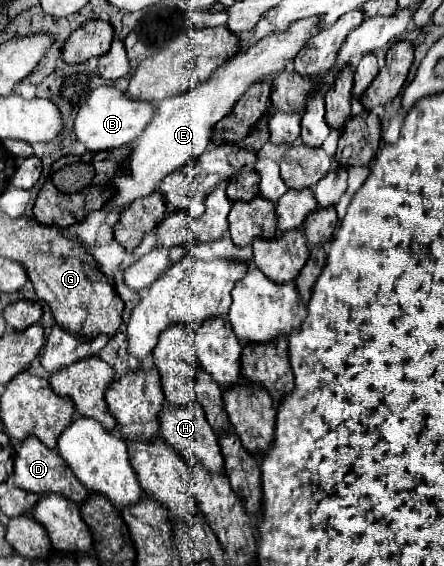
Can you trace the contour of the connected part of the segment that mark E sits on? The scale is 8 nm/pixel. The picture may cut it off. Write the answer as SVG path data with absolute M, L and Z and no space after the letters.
M310 16L306 20L292 22L284 32L272 32L260 38L256 44L226 60L222 66L214 70L214 74L188 92L180 96L170 96L158 102L156 116L148 124L148 128L132 142L134 152L128 158L128 172L118 172L112 178L112 186L116 188L116 196L108 202L108 208L124 210L136 198L144 198L154 192L154 186L170 172L182 168L192 158L206 152L210 146L210 132L218 120L228 116L234 110L238 98L256 82L264 82L274 74L282 72L288 62L296 58L296 54L304 48L304 44L318 32L320 16Z

